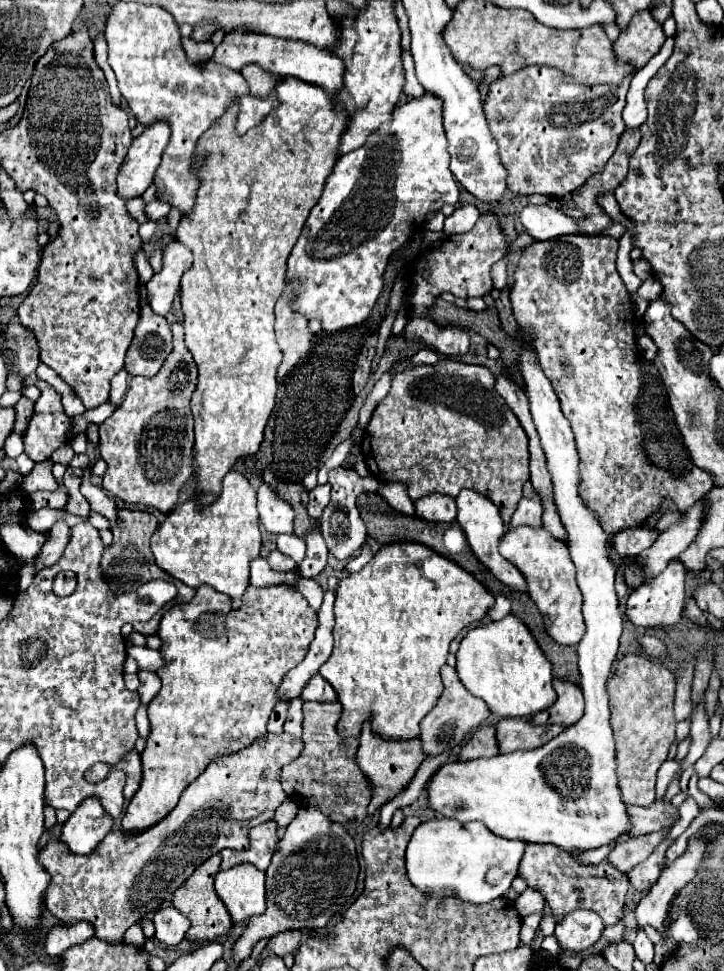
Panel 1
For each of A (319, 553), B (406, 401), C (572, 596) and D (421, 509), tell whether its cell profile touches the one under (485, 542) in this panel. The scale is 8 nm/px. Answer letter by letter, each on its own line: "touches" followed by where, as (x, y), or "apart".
A: apart
B: touches (488, 499)
C: touches (511, 561)
D: touches (456, 509)

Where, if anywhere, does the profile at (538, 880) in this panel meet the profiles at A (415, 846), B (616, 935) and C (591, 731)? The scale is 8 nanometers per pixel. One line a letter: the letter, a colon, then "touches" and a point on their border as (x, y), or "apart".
A: touches (521, 859)
B: touches (615, 923)
C: touches (552, 844)

